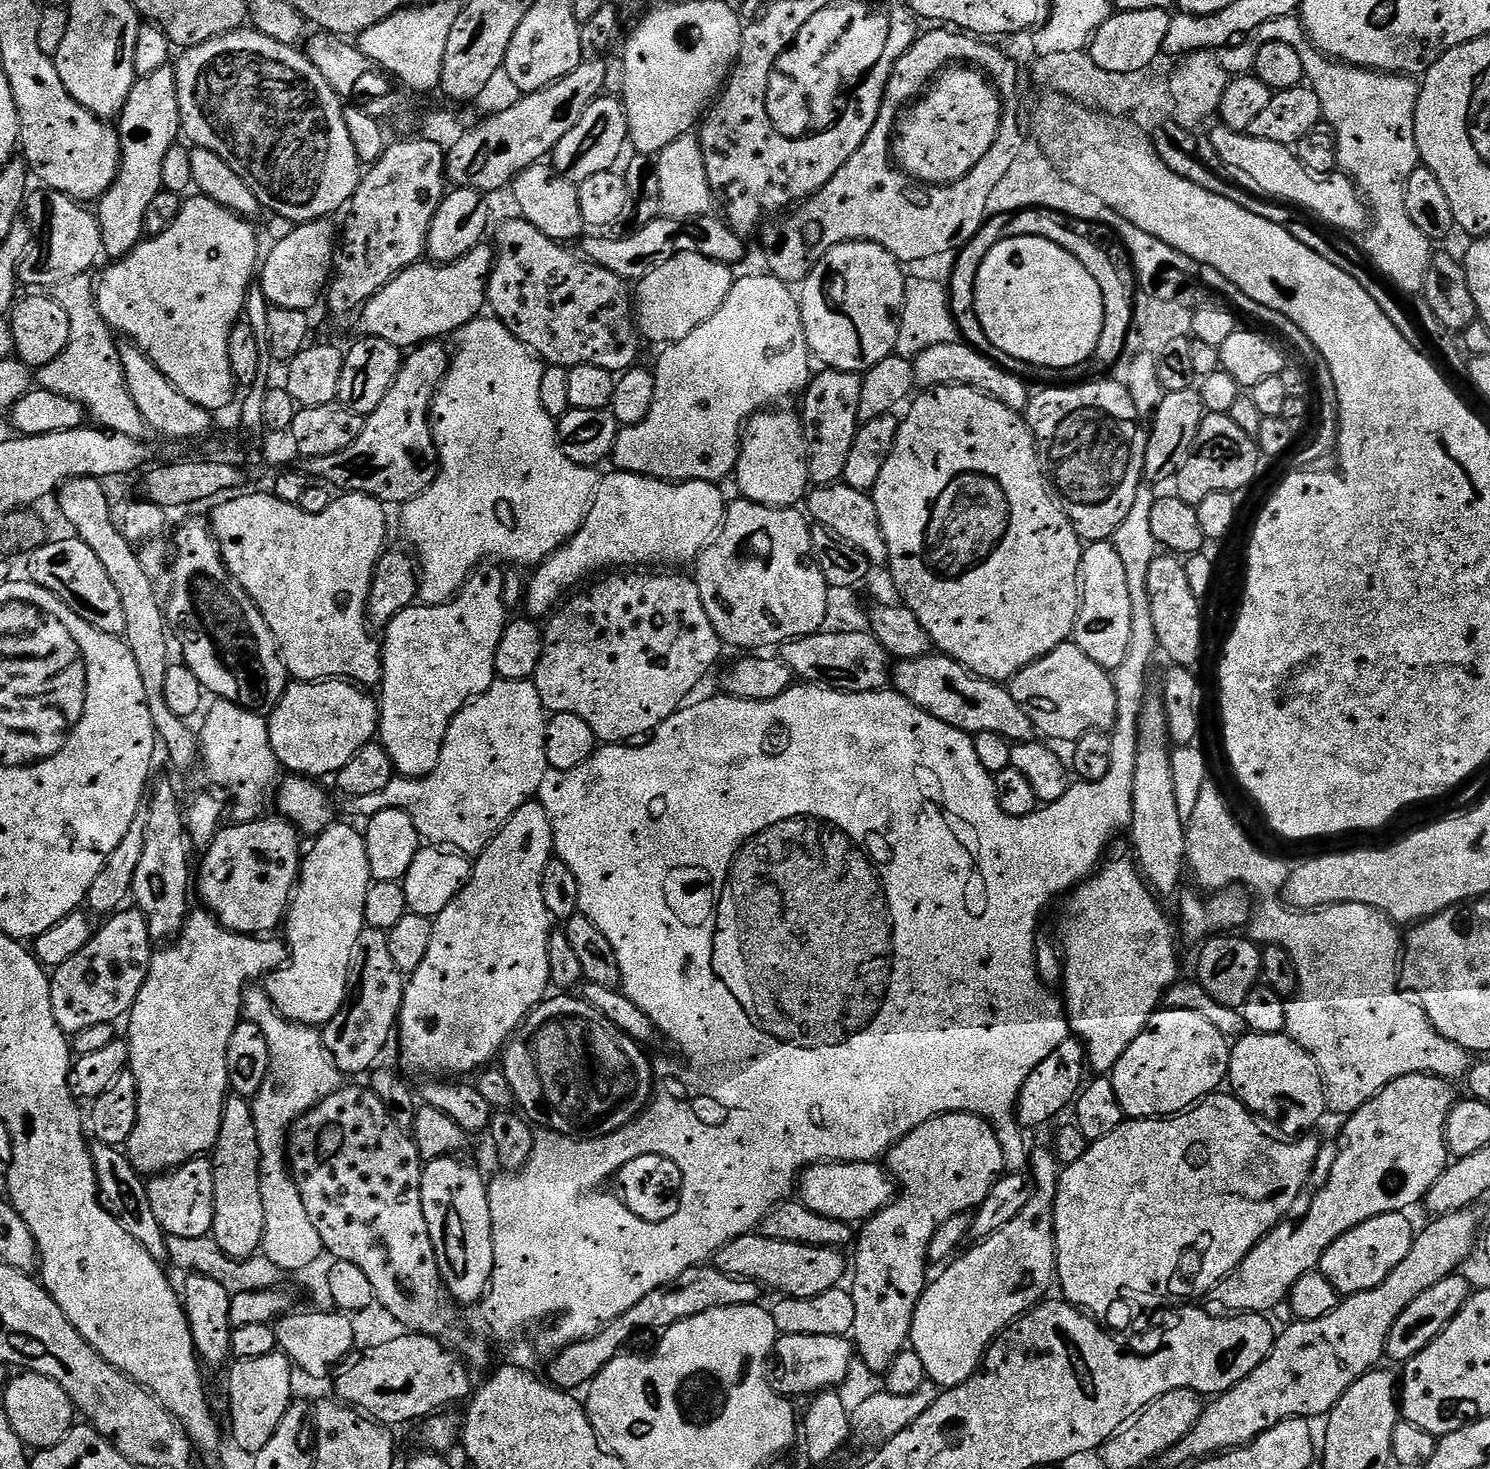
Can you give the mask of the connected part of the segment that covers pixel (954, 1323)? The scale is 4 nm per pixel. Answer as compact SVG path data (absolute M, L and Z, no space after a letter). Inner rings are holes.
M1051 1151L1044 1152L1041 1156L1033 1155L1030 1160L1030 1175L1034 1181L1034 1191L1030 1202L1026 1202L1022 1214L1018 1214L1014 1222L1006 1222L1006 1226L1002 1226L1002 1230L998 1230L993 1236L973 1243L971 1245L973 1248L968 1253L965 1251L957 1255L943 1269L945 1272L936 1281L933 1279L921 1294L912 1319L910 1348L918 1354L918 1358L922 1358L922 1366L926 1366L928 1380L938 1389L962 1386L962 1382L966 1382L980 1369L984 1353L988 1351L993 1340L1008 1325L1014 1323L1025 1312L1029 1312L1031 1308L1035 1308L1049 1295L1048 1287L1051 1284L1053 1287L1056 1276L1054 1210L1056 1187L1060 1181L1061 1171L1061 1165Z

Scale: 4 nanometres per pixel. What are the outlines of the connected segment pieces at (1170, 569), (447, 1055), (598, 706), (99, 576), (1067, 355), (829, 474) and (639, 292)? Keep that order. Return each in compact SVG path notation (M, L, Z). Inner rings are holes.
M1157 554L1154 562L1150 562L1146 590L1150 594L1150 614L1154 618L1154 634L1159 651L1165 652L1175 667L1195 669L1206 640L1205 621L1200 610L1201 597L1190 590L1184 566L1185 561L1175 554Z
M540 802L523 804L475 857L468 883L432 920L430 950L404 986L398 1040L400 1036L400 1060L406 1067L429 1072L432 1078L464 1078L467 1072L479 1073L501 1055L512 1033L545 999L544 991L550 988L548 940L554 931L554 918L542 902L542 870L552 859L552 823Z
M624 574L605 575L608 577L589 592L577 591L568 605L551 613L548 628L546 624L543 629L544 653L534 677L538 698L542 698L542 706L549 713L578 714L604 746L632 742L655 732L666 718L680 711L700 679L715 666L722 649L720 635L710 622L710 614L706 614L706 606L702 606L695 579L620 575Z
M79 538L71 539L49 539L41 544L31 553L32 561L28 564L27 575L33 584L50 590L66 606L70 606L74 614L90 622L90 626L111 636L123 637L126 617L122 601L118 599L118 590L114 590L114 582L110 582L102 562L98 562L98 554L94 554L94 550L90 550L90 546Z
M1011 234L984 254L974 306L990 342L1010 358L1035 367L1060 368L1088 356L1104 314L1102 290L1074 254L1046 238Z
M829 367L820 371L808 381L808 386L802 393L802 423L809 462L808 474L811 483L816 486L843 481L846 458L850 458L850 446L854 446L856 429L861 425L858 418L858 398L862 398L862 379L857 373Z
M689 252L650 269L634 288L634 324L639 335L652 344L667 346L686 338L690 330L698 330L726 302L734 283L732 272L729 265Z

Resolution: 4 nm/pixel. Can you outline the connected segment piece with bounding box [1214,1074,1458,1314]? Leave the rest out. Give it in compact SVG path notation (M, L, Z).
M1406 1074L1406 1078L1398 1078L1394 1082L1390 1082L1390 1086L1383 1088L1377 1096L1370 1098L1370 1102L1366 1102L1366 1106L1362 1106L1353 1112L1351 1116L1343 1121L1344 1129L1340 1132L1340 1149L1336 1152L1336 1161L1332 1164L1332 1173L1328 1176L1328 1181L1320 1188L1320 1193L1312 1200L1312 1209L1301 1218L1300 1224L1295 1224L1292 1218L1285 1219L1276 1225L1267 1236L1263 1236L1254 1246L1254 1250L1250 1250L1250 1254L1246 1254L1246 1258L1237 1266L1236 1270L1229 1274L1227 1278L1216 1285L1214 1296L1220 1299L1221 1309L1227 1310L1232 1314L1243 1314L1245 1312L1258 1312L1261 1314L1271 1313L1274 1306L1285 1303L1288 1298L1288 1291L1294 1286L1294 1282L1298 1282L1298 1278L1302 1278L1302 1274L1307 1272L1315 1272L1320 1267L1320 1259L1335 1240L1342 1238L1342 1234L1346 1234L1350 1230L1354 1230L1354 1226L1358 1226L1362 1222L1366 1222L1375 1216L1382 1214L1390 1214L1391 1212L1407 1213L1408 1208L1412 1208L1416 1203L1423 1201L1427 1197L1429 1190L1434 1186L1434 1182L1438 1182L1438 1178L1442 1178L1442 1174L1446 1171L1450 1163L1450 1153L1448 1143L1446 1142L1446 1126L1448 1125L1448 1116L1452 1112L1452 1107L1458 1103L1458 1095L1454 1089L1453 1081L1443 1080L1437 1076L1430 1074Z

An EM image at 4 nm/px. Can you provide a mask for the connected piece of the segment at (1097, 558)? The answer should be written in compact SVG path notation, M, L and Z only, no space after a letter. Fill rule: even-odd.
M1106 540L1091 541L1080 559L1080 609L1076 615L1074 643L1082 650L1082 654L1086 654L1086 658L1098 662L1098 666L1106 670L1122 666L1126 649L1130 647L1130 589L1126 587L1126 570L1118 550Z

